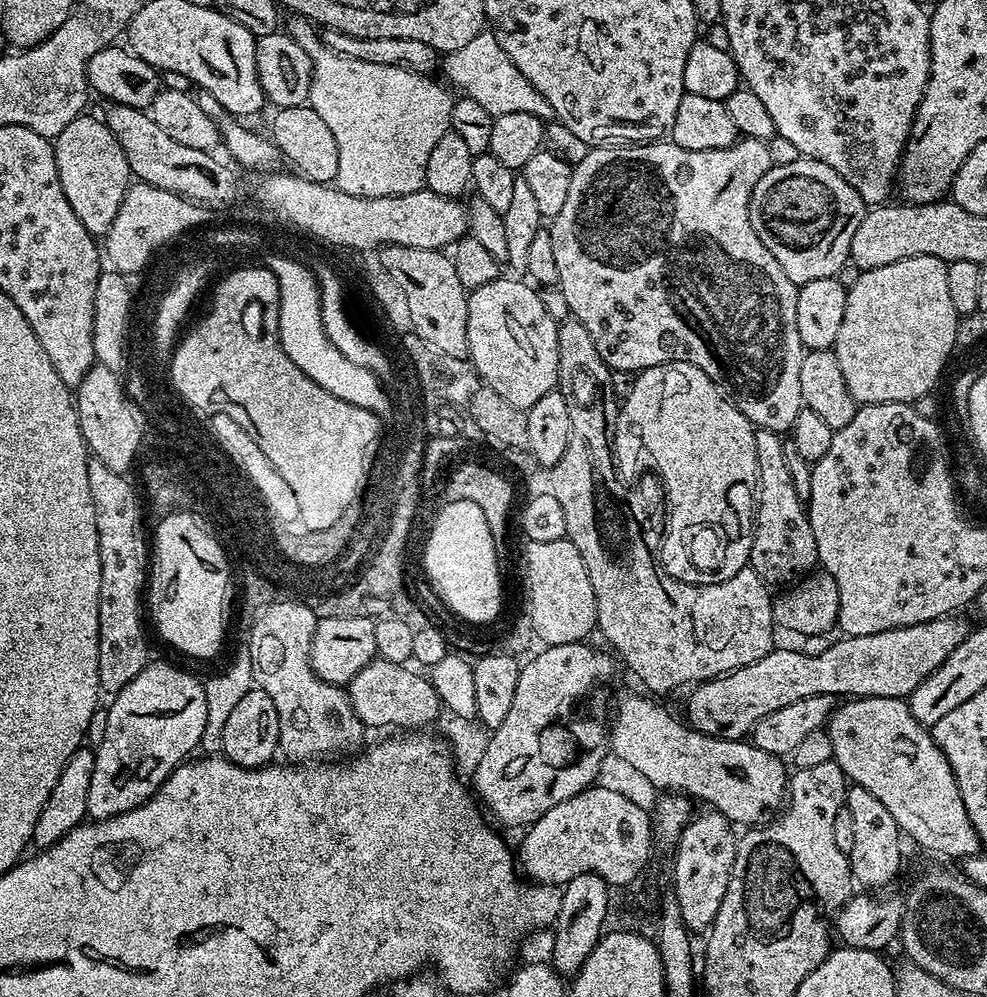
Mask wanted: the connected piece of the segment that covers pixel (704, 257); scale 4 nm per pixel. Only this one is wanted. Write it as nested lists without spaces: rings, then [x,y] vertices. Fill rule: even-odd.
[[[740,138],[737,139],[736,143],[725,148],[719,148],[718,150],[686,150],[682,146],[671,142],[645,142],[631,146],[592,148],[585,152],[588,153],[586,153],[580,161],[575,161],[572,177],[570,178],[570,191],[566,193],[566,203],[563,204],[562,210],[558,210],[558,214],[551,217],[550,220],[550,231],[552,233],[552,241],[554,242],[554,263],[558,265],[556,284],[564,295],[562,301],[563,307],[566,306],[572,311],[569,312],[571,319],[582,322],[582,326],[586,326],[586,331],[590,333],[590,338],[594,338],[594,346],[598,346],[598,354],[601,360],[608,365],[609,369],[615,370],[617,373],[620,371],[639,374],[646,371],[647,368],[653,368],[659,364],[669,364],[671,360],[681,360],[687,364],[693,364],[694,366],[698,366],[698,370],[705,372],[713,382],[720,385],[721,389],[730,397],[732,403],[736,405],[737,410],[739,410],[753,426],[756,428],[765,428],[771,432],[787,433],[792,427],[794,418],[798,418],[801,408],[804,407],[802,385],[798,378],[798,373],[802,370],[802,358],[804,357],[806,349],[804,343],[798,338],[798,322],[796,321],[797,285],[792,284],[790,278],[786,278],[786,270],[782,270],[782,266],[778,266],[774,254],[770,254],[770,250],[766,250],[766,246],[762,246],[762,238],[758,238],[758,234],[750,222],[750,202],[752,201],[754,186],[758,186],[762,174],[769,172],[773,166],[767,143],[763,140]]]

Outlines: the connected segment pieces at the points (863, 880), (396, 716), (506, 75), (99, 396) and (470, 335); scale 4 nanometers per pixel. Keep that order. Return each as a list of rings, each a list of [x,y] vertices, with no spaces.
[[[852,784],[846,792],[846,806],[850,810],[850,819],[854,822],[854,846],[846,853],[848,865],[852,867],[852,879],[860,884],[864,890],[884,890],[888,883],[900,872],[900,840],[902,833],[898,822],[894,822],[894,817],[870,790],[862,790],[862,786]]]
[[[379,658],[372,660],[346,685],[348,701],[365,729],[424,730],[439,718],[442,705],[429,677],[411,672],[411,667]]]
[[[491,30],[482,31],[470,38],[470,42],[466,42],[466,46],[462,46],[457,52],[447,53],[445,60],[448,61],[445,64],[443,61],[442,72],[444,68],[445,74],[458,87],[464,88],[460,89],[463,95],[482,102],[482,106],[490,110],[493,118],[502,114],[534,114],[538,119],[548,122],[555,117],[554,106],[550,106],[550,102],[546,102],[546,98],[542,98],[542,94],[538,94],[534,86],[530,86],[526,74],[522,74],[522,70],[518,70],[518,66],[510,62],[506,50],[498,46]]]
[[[98,363],[93,364],[86,378],[82,378],[79,387],[74,390],[74,399],[89,453],[95,459],[106,462],[110,470],[123,469],[128,472],[128,461],[135,458],[138,442],[143,438],[144,411],[133,402],[121,373]]]
[[[501,278],[494,282],[486,282],[486,286],[478,286],[468,292],[468,313],[466,314],[466,338],[468,339],[467,359],[470,361],[472,368],[475,369],[476,375],[488,384],[490,390],[494,390],[512,406],[516,406],[526,410],[530,406],[534,406],[534,402],[538,402],[538,398],[542,398],[542,394],[550,394],[557,391],[560,383],[560,355],[558,354],[558,320],[555,320],[549,308],[542,306],[540,301],[540,293],[531,283],[523,284],[523,279],[512,278],[516,280],[507,280]]]

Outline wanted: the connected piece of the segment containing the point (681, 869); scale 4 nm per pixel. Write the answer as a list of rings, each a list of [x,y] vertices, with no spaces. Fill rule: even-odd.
[[[704,810],[701,814],[693,815],[682,830],[679,840],[674,845],[676,861],[672,864],[671,891],[675,892],[678,900],[680,918],[689,933],[703,933],[711,929],[718,914],[718,906],[722,906],[722,898],[726,894],[726,886],[730,886],[730,874],[734,866],[737,833],[733,825],[715,810]]]

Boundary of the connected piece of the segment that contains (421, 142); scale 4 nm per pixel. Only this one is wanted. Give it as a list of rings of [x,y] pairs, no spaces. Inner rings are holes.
[[[297,15],[286,24],[289,36],[310,54],[312,81],[308,104],[330,126],[334,142],[338,142],[338,174],[335,187],[346,194],[382,198],[410,194],[425,187],[426,166],[438,138],[450,130],[453,93],[450,94],[431,75],[402,70],[398,66],[374,66],[374,62],[358,62],[358,58],[346,58],[324,43],[317,25],[306,16]]]

